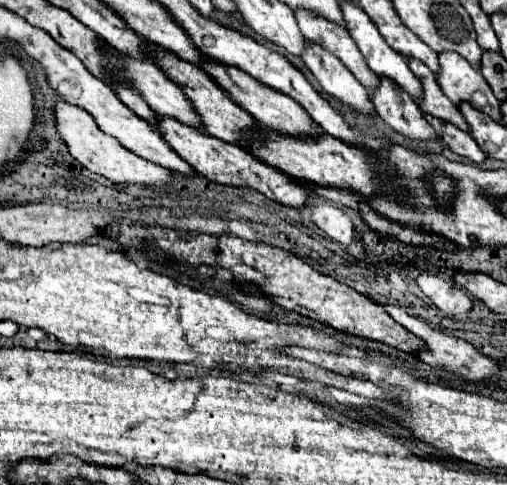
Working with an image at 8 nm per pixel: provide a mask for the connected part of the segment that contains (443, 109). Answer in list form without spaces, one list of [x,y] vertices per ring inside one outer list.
[[[405,58],[411,72],[421,80],[423,84],[423,96],[421,100],[417,102],[417,106],[425,112],[425,114],[433,114],[441,120],[447,120],[451,124],[455,124],[457,128],[461,130],[467,130],[465,126],[465,118],[461,116],[459,108],[441,92],[441,88],[437,86],[437,80],[435,80],[435,74],[419,60],[415,58]]]

